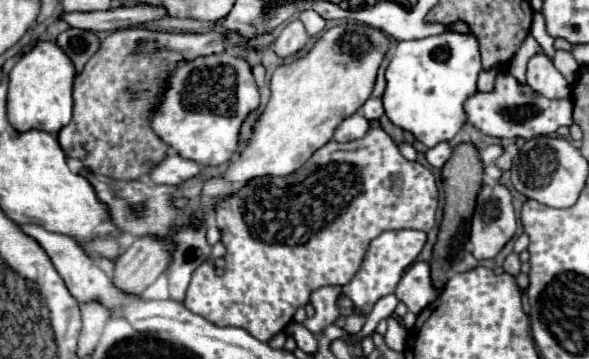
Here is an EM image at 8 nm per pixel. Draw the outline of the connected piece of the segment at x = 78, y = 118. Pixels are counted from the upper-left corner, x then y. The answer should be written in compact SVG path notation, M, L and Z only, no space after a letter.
M125 28L115 30L101 40L99 50L85 64L83 72L75 76L73 82L73 118L59 130L59 144L69 158L79 158L93 172L115 178L115 180L139 180L151 174L153 166L167 156L167 146L151 130L149 122L155 108L161 106L165 88L169 86L169 76L177 64L195 60L199 56L221 54L227 50L225 32L207 34L175 34L175 32L155 32L147 28Z

